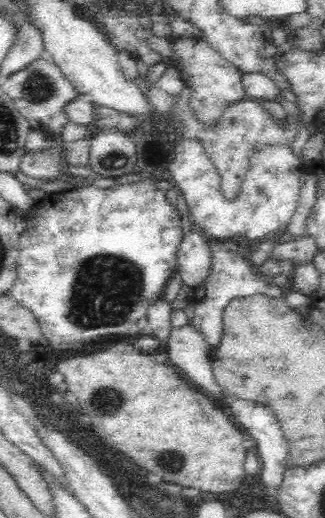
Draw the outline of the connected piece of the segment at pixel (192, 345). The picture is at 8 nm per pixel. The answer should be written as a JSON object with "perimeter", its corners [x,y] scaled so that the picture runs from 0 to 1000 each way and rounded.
{"perimeter":[[[585,625],[529,633],[505,664],[517,664],[511,695],[535,703],[560,726],[572,726],[597,745],[609,745],[652,768],[683,764],[683,753],[658,737],[646,683],[634,683],[634,664],[615,641],[603,641]]]}

